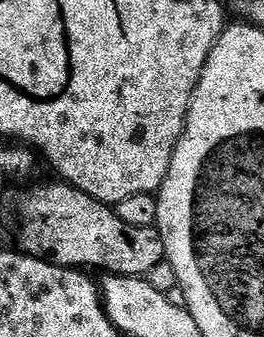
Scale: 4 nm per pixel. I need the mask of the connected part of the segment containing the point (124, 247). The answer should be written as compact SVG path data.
M63 181L36 186L16 202L16 242L21 251L47 258L55 266L105 270L108 276L139 278L165 261L164 241L156 226L134 228L116 215L109 203L94 200L86 192Z

